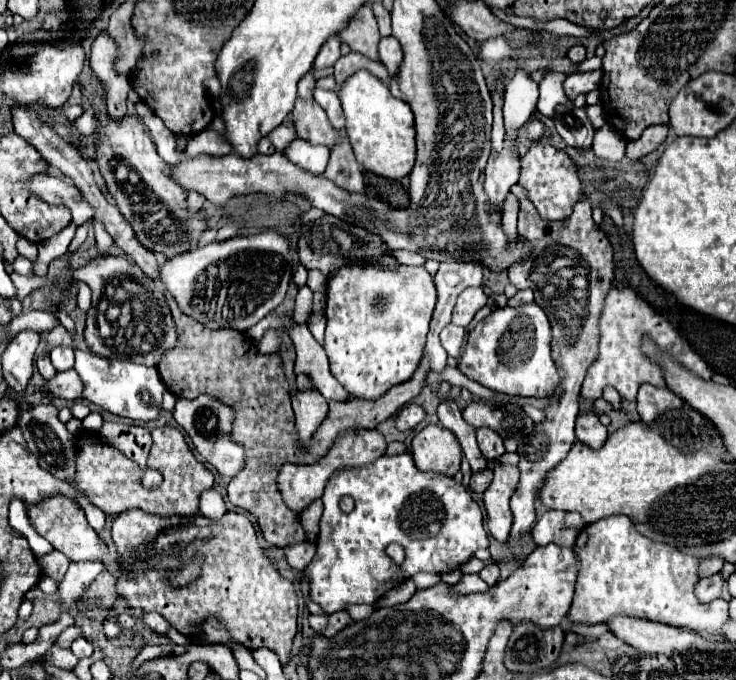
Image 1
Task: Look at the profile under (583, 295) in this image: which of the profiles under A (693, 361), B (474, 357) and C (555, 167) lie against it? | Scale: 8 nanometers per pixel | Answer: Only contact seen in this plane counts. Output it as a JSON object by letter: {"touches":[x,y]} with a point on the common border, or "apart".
{"A":{"touches":[598,341]},"B":{"touches":[550,346]},"C":{"touches":[535,206]}}

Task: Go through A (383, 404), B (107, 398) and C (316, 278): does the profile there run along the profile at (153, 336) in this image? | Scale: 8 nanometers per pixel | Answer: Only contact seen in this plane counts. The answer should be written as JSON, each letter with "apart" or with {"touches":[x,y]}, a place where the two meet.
{"A":{"touches":[173,327]},"B":{"touches":[122,359]},"C":"apart"}

